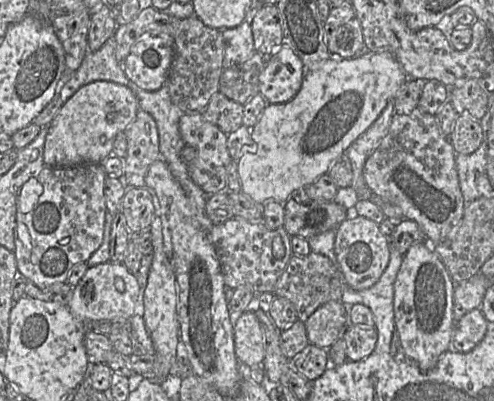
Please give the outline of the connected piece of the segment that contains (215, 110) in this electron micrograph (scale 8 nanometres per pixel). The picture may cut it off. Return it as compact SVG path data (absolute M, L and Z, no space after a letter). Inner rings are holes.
M219 91L212 95L203 115L207 121L216 125L225 134L243 125L243 105L229 99Z

